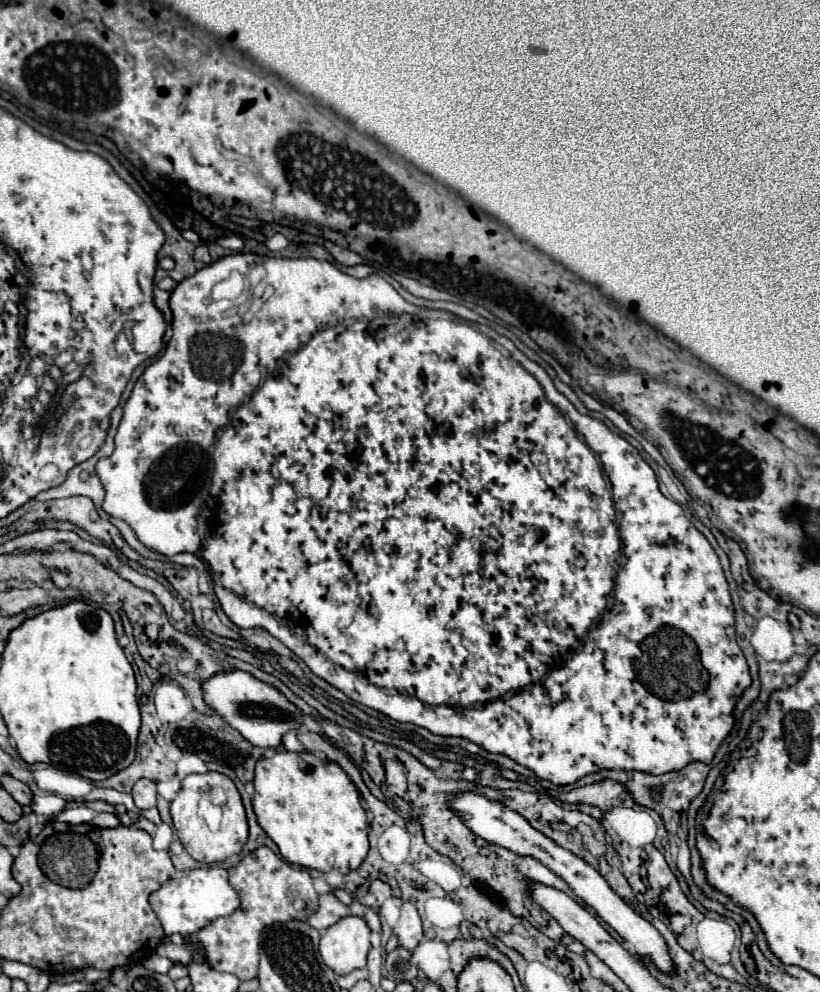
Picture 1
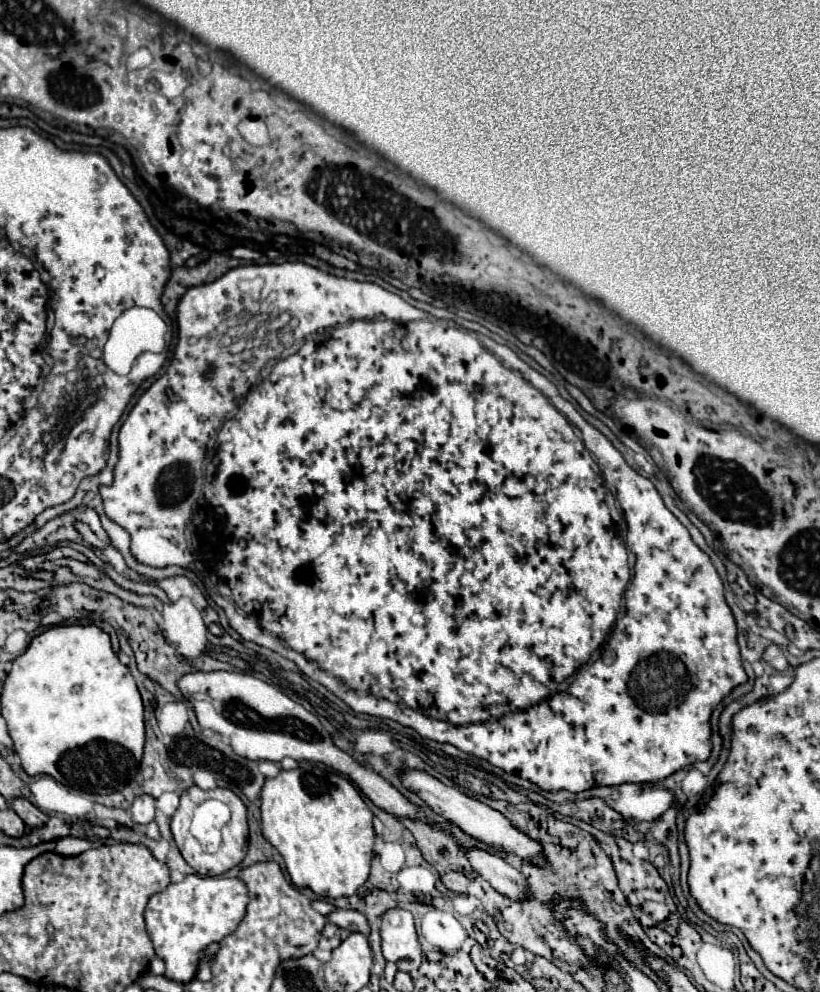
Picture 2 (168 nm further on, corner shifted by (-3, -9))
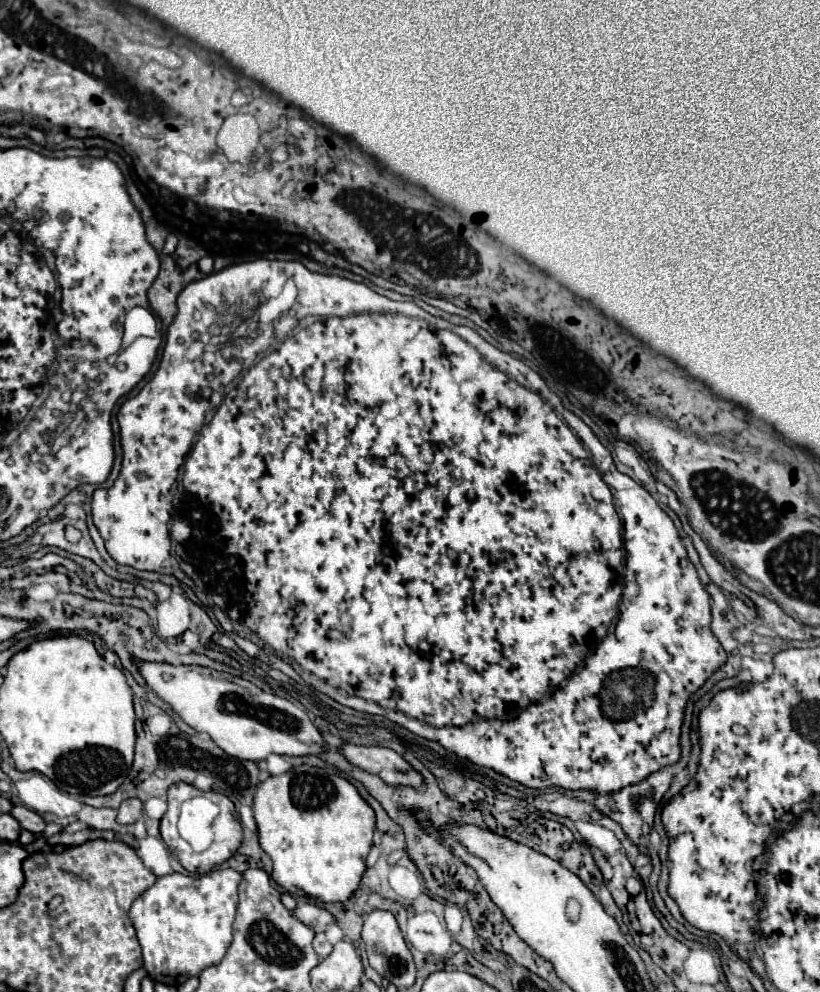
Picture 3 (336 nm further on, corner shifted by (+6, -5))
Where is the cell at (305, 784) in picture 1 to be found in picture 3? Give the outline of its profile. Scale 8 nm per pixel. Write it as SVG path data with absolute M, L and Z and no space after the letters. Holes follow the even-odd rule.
M296 766L280 776L270 776L264 780L258 786L252 810L258 824L260 846L272 858L272 880L278 886L282 886L292 896L304 892L306 896L324 904L346 902L356 892L366 870L366 856L372 848L376 814L346 778L328 768Z

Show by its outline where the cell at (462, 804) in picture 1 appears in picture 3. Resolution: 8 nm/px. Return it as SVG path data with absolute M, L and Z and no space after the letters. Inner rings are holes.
M342 744L340 752L344 758L370 772L380 776L386 784L392 786L412 786L420 788L422 786L422 776L394 750L384 748L384 746L358 746L358 744Z

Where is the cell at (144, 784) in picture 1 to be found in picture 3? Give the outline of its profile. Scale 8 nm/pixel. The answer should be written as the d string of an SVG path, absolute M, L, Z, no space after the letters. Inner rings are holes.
M128 798L118 808L118 822L132 824L142 816L142 802L138 798Z

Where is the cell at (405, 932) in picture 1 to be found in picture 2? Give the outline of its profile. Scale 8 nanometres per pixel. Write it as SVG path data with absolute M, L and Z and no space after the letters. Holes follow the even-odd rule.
M391 908L381 920L381 948L385 960L395 962L399 970L415 972L423 960L423 952L413 914L403 908Z

